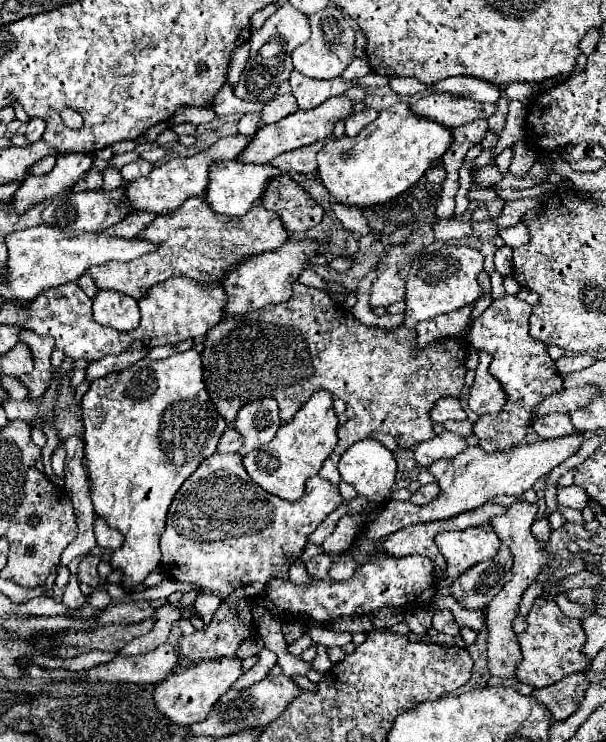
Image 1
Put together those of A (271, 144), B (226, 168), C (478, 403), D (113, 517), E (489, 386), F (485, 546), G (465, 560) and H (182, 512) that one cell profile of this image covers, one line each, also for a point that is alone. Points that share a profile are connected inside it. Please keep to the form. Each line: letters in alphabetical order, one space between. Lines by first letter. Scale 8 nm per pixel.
A
B
C E
D
F G
H

